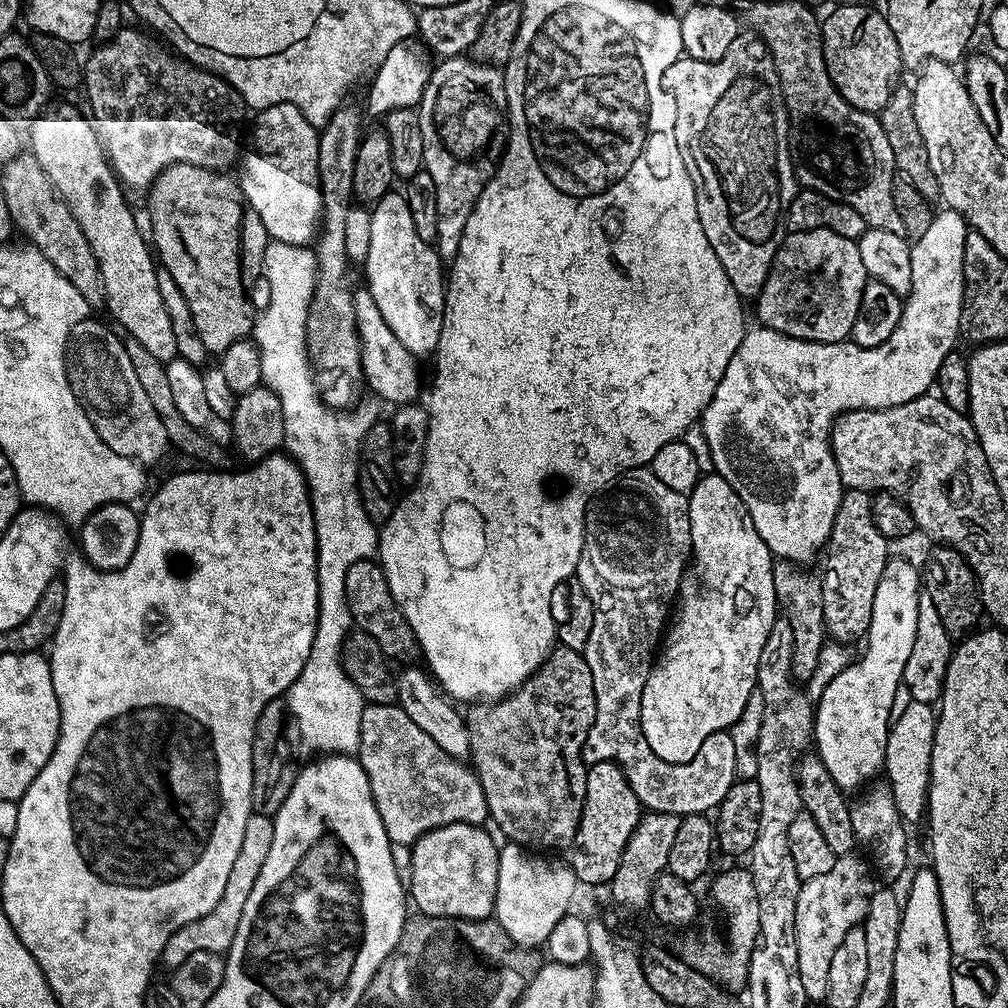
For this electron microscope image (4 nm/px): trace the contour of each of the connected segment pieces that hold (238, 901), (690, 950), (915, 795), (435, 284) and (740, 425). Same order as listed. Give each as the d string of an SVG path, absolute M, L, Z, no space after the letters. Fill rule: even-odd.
M257 821L246 822L246 830L242 833L242 846L238 850L238 858L230 869L230 878L226 878L226 890L222 890L222 898L218 898L218 906L210 910L210 914L202 914L194 922L182 926L170 938L164 947L163 967L171 970L182 966L190 954L199 952L227 953L228 947L234 942L234 934L238 934L238 922L242 922L242 909L246 906L246 898L254 891L254 882L258 882L258 870L262 870L262 862L266 862L266 854L270 854L270 842L274 842L274 830L270 826L256 828Z
M744 867L722 873L712 884L712 896L728 919L728 945L723 948L716 940L708 940L705 944L696 940L693 944L685 946L682 956L691 968L701 972L703 976L708 976L721 988L736 994L748 983L748 967L752 961L756 942L760 938L758 894L754 890L751 871Z
M914 700L906 702L906 706L902 712L897 713L895 720L889 727L887 736L886 754L884 755L884 767L887 783L890 785L890 790L893 798L898 803L900 811L907 811L907 802L923 803L927 799L927 790L929 784L930 762L932 761L933 738L936 733L936 718L937 713L932 704L926 704Z
M388 191L381 200L377 200L370 208L370 254L366 254L362 271L368 281L368 293L374 298L374 306L382 313L386 326L406 346L411 356L423 358L431 357L438 346L438 338L442 334L444 321L444 294L446 291L446 278L440 270L442 261L435 247L429 241L418 238L418 230L414 230L414 218L410 215L407 195Z
M951 210L937 211L932 217L932 224L926 229L926 234L922 238L911 241L910 244L910 286L906 299L903 301L904 313L900 316L898 326L882 346L873 348L863 348L852 343L851 339L842 340L839 344L823 344L822 342L810 342L809 340L799 340L793 336L787 336L781 332L774 331L773 328L756 326L756 329L745 331L742 342L730 358L730 366L726 368L726 374L718 382L718 390L714 390L712 400L706 406L702 417L704 424L704 440L708 443L708 452L712 455L712 464L715 475L726 478L730 486L742 498L750 518L754 522L754 530L766 542L766 546L771 550L773 557L781 560L791 560L797 565L807 565L807 560L812 560L816 556L816 551L823 549L830 538L830 530L834 526L834 516L838 514L838 506L842 502L845 494L845 486L842 478L838 474L838 466L834 462L832 453L832 423L836 417L843 412L853 412L863 408L893 408L902 406L914 398L925 395L929 391L928 387L936 384L936 376L940 372L940 367L944 359L957 347L956 335L961 335L962 321L966 316L966 285L964 282L964 251L966 250L966 237L969 229L964 222L964 216Z

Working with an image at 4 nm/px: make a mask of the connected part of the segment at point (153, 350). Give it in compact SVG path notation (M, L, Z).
M48 112L38 117L28 136L26 132L27 143L28 140L32 143L30 154L38 166L46 170L56 194L66 202L82 234L86 234L90 250L94 250L104 287L106 312L125 328L128 336L138 338L154 358L165 362L177 359L170 314L166 314L162 294L158 294L158 264L153 249L136 225L136 216L124 197L125 189L108 163L93 121L84 116Z

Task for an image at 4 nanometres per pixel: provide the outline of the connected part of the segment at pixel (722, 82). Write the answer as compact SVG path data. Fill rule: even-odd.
M742 34L718 62L685 59L672 64L664 79L667 91L674 98L674 138L694 182L702 234L706 234L710 250L718 254L730 286L734 286L741 298L755 298L760 295L774 258L784 245L788 207L798 191L788 149L788 111L768 45L755 35Z

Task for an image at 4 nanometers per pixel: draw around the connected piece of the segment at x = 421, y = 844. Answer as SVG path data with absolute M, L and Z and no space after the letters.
M447 824L441 828L422 834L412 849L412 882L410 900L415 911L426 916L446 918L466 918L467 920L487 920L493 915L498 890L498 862L500 848L492 841L492 836L479 824Z

